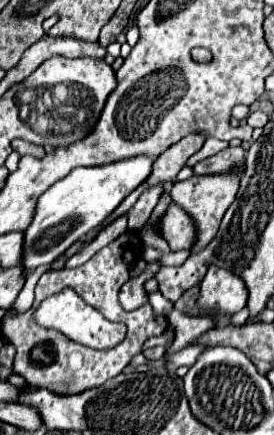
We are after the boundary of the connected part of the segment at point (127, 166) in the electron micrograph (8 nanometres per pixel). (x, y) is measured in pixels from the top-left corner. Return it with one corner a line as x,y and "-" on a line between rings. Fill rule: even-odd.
136,156
106,166
76,168
66,178
50,186
38,198
36,214
32,216
30,226
24,230
20,266
26,272
36,270
38,266
50,266
50,262
62,256
64,250
68,250
76,240
86,236
88,230
100,226
116,210
116,206
150,176
152,162
154,158

